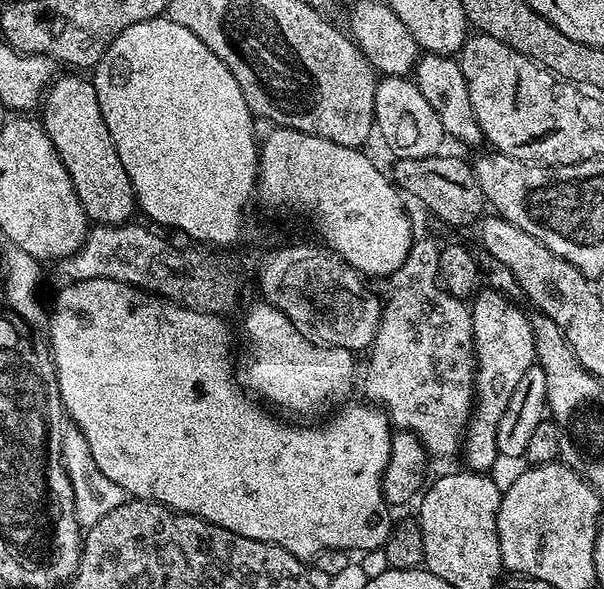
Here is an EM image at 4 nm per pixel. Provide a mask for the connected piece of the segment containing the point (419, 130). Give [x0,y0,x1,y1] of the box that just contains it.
[375,75,445,159]

